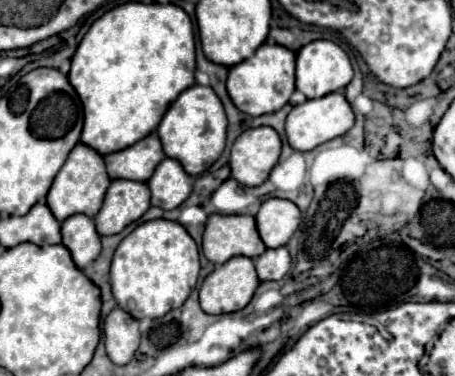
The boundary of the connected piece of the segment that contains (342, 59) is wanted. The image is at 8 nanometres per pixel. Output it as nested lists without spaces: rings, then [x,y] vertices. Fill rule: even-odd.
[[[311,41],[297,53],[297,89],[307,99],[341,91],[351,79],[349,55],[333,41]]]

